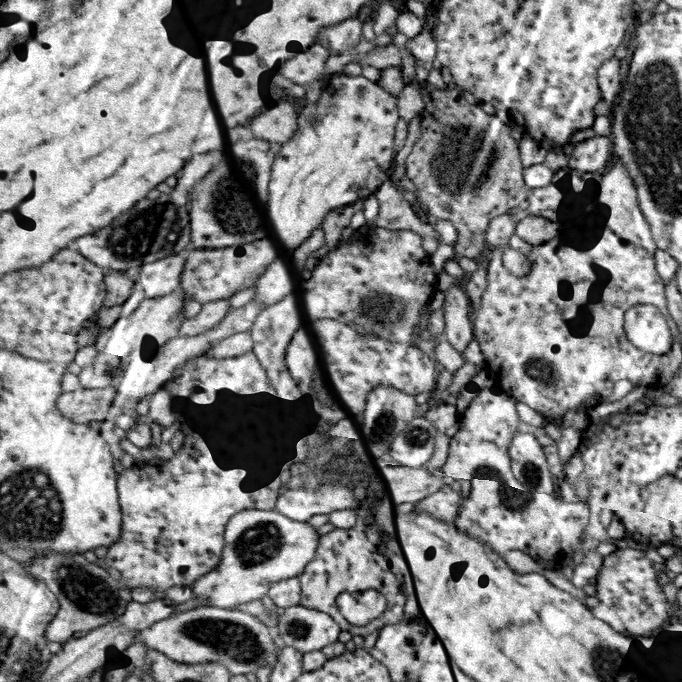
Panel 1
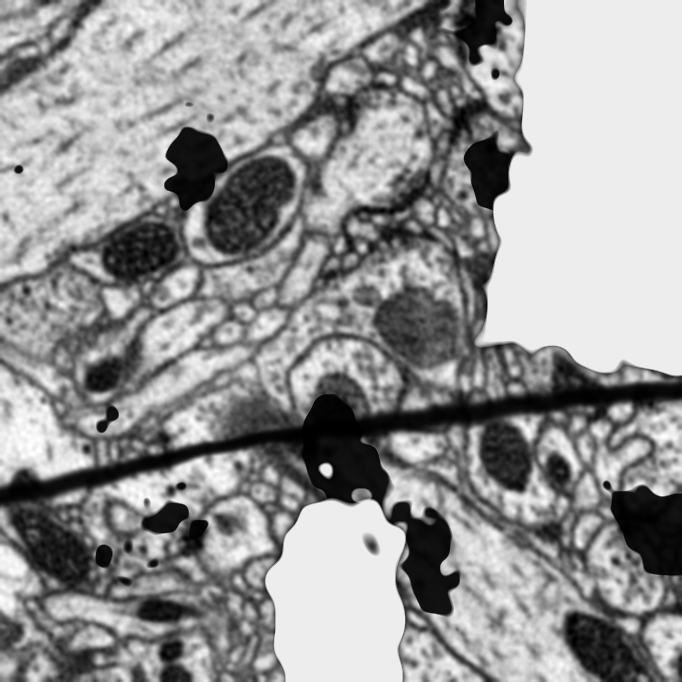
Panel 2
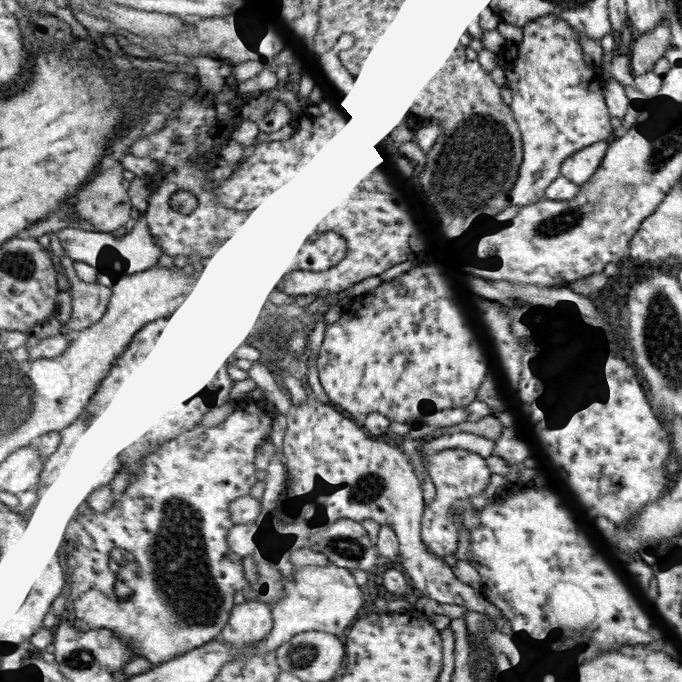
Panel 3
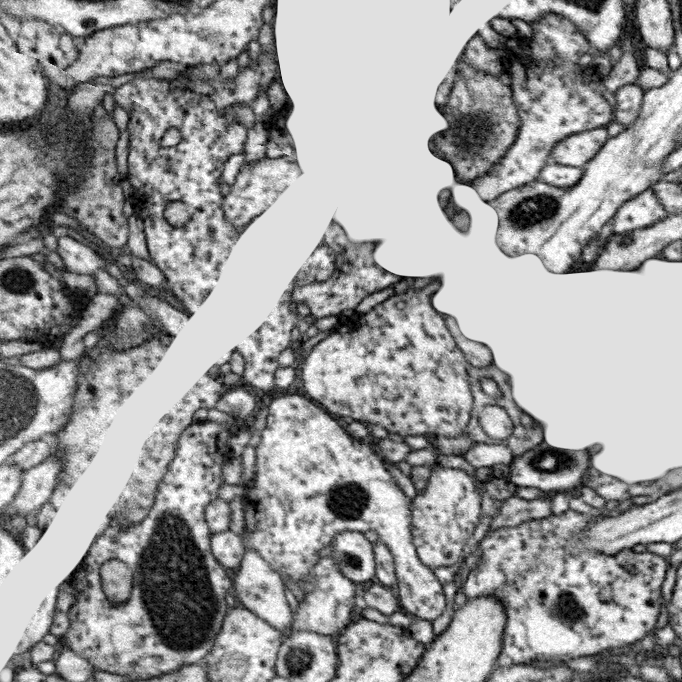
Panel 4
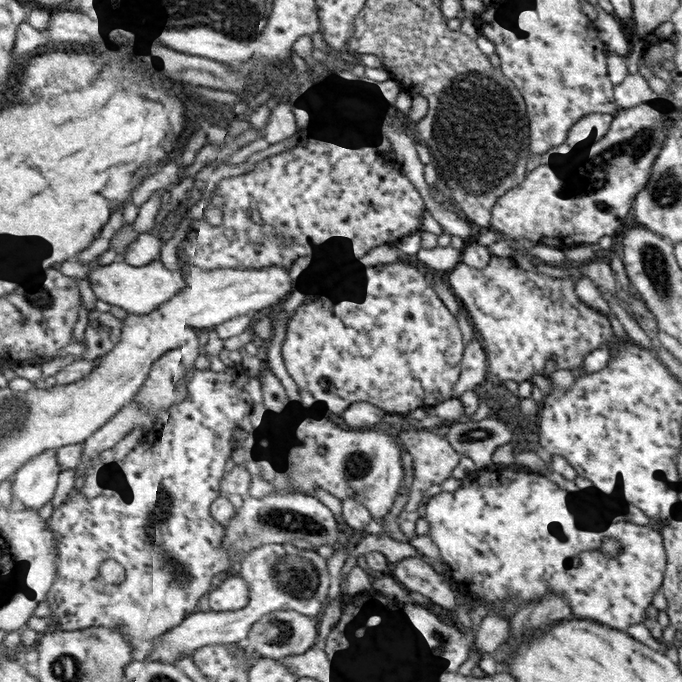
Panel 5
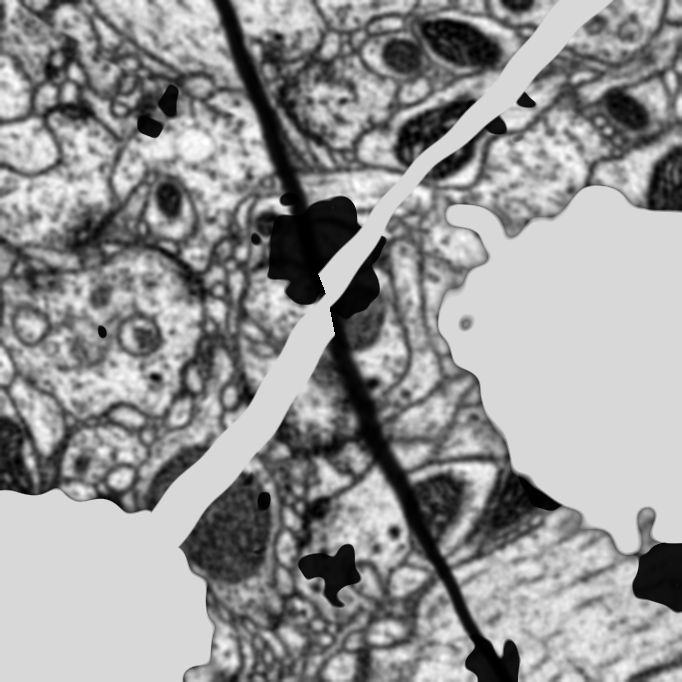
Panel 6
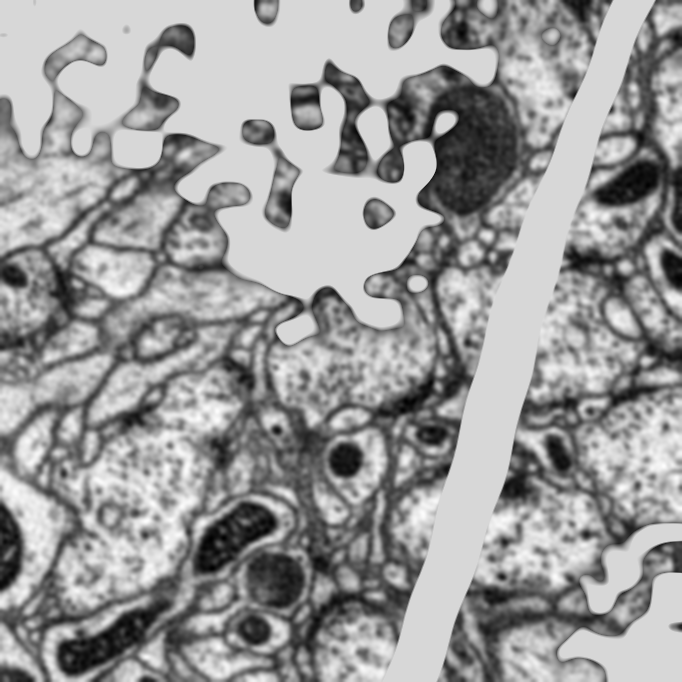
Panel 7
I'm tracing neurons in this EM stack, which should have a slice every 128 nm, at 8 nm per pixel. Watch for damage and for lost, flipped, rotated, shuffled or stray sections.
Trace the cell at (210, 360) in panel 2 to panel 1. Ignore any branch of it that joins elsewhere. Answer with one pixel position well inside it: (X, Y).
(82, 407)

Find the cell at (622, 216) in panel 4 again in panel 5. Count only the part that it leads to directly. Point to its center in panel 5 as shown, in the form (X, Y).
(668, 204)

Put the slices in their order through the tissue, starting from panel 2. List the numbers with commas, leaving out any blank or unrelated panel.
2, 1, 6, 7, 5, 3, 4

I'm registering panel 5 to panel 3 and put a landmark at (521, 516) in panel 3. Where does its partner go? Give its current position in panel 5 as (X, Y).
(487, 509)

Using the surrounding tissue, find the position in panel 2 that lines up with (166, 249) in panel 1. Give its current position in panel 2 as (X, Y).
(168, 269)

